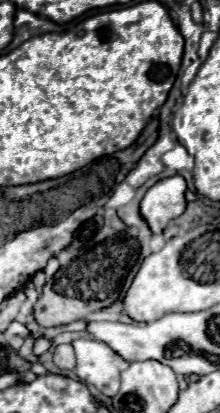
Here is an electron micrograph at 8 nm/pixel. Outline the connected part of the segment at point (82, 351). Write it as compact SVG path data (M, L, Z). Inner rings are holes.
M82 337L72 345L76 353L76 377L86 385L94 385L102 395L114 397L120 389L120 373L128 363L102 341Z

